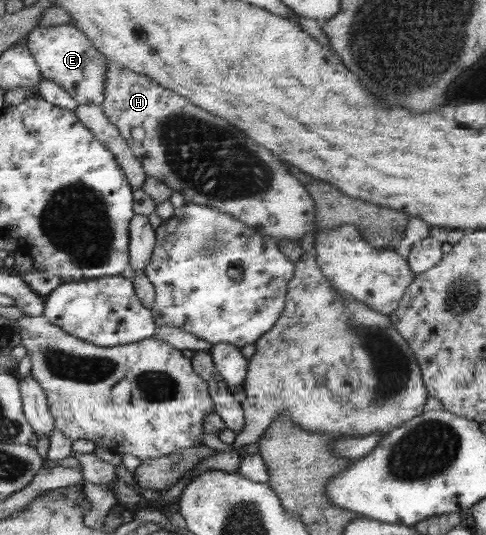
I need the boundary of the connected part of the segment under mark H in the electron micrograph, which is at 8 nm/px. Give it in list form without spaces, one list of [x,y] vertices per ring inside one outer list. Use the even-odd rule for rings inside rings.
[[[104,55],[103,60],[107,63],[108,69],[104,102],[101,106],[111,123],[130,143],[135,156],[142,161],[148,177],[161,179],[173,189],[175,196],[184,197],[187,202],[220,208],[234,219],[238,219],[240,223],[271,238],[286,237],[300,241],[304,234],[312,232],[316,225],[315,200],[311,198],[307,189],[304,189],[304,185],[272,157],[268,149],[256,145],[240,129],[232,127],[226,119],[220,119],[196,107],[178,92],[171,91],[171,88],[156,84],[151,76],[130,71],[123,67],[122,63],[107,59]],[[136,127],[144,129],[146,135],[142,145],[138,146],[132,144],[130,137],[132,129]]]

